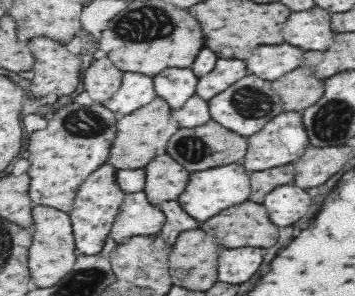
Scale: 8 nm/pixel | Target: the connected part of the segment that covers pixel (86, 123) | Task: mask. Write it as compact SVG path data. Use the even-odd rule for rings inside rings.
M70 103L55 109L53 119L41 131L35 131L27 145L31 161L29 195L35 205L49 205L59 211L71 211L79 185L109 161L109 147L115 141L115 117L103 105ZM79 135L79 137L77 137Z

